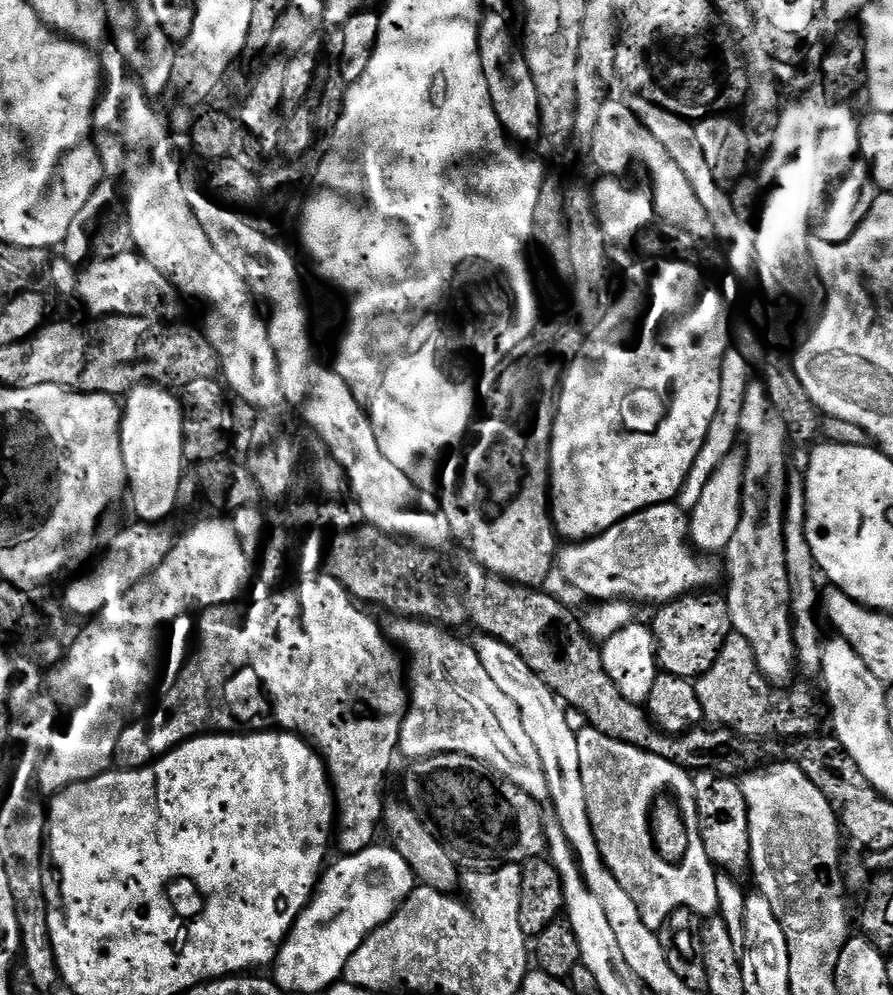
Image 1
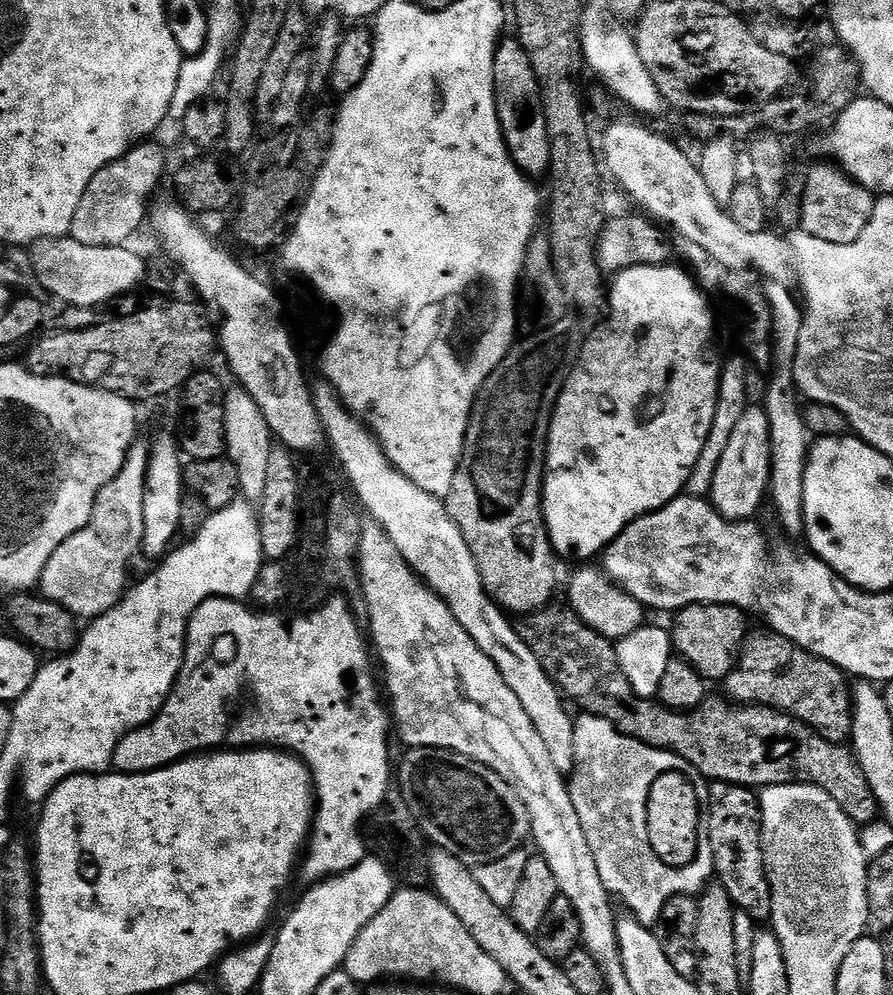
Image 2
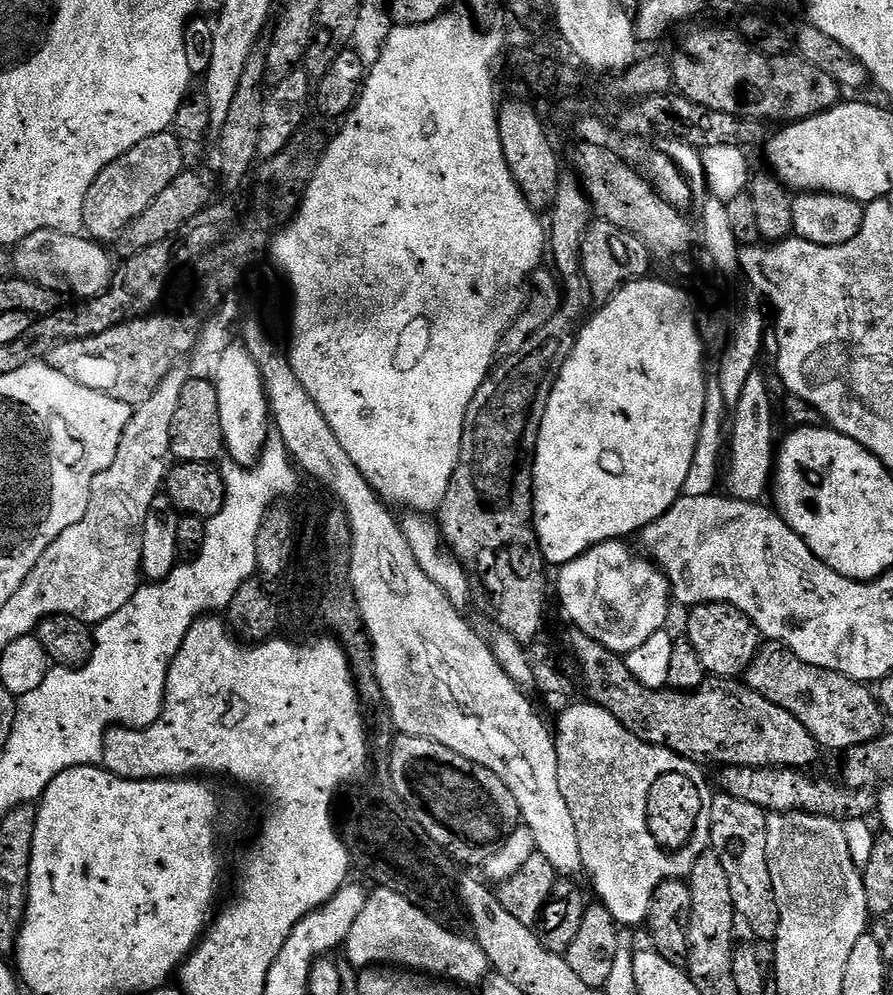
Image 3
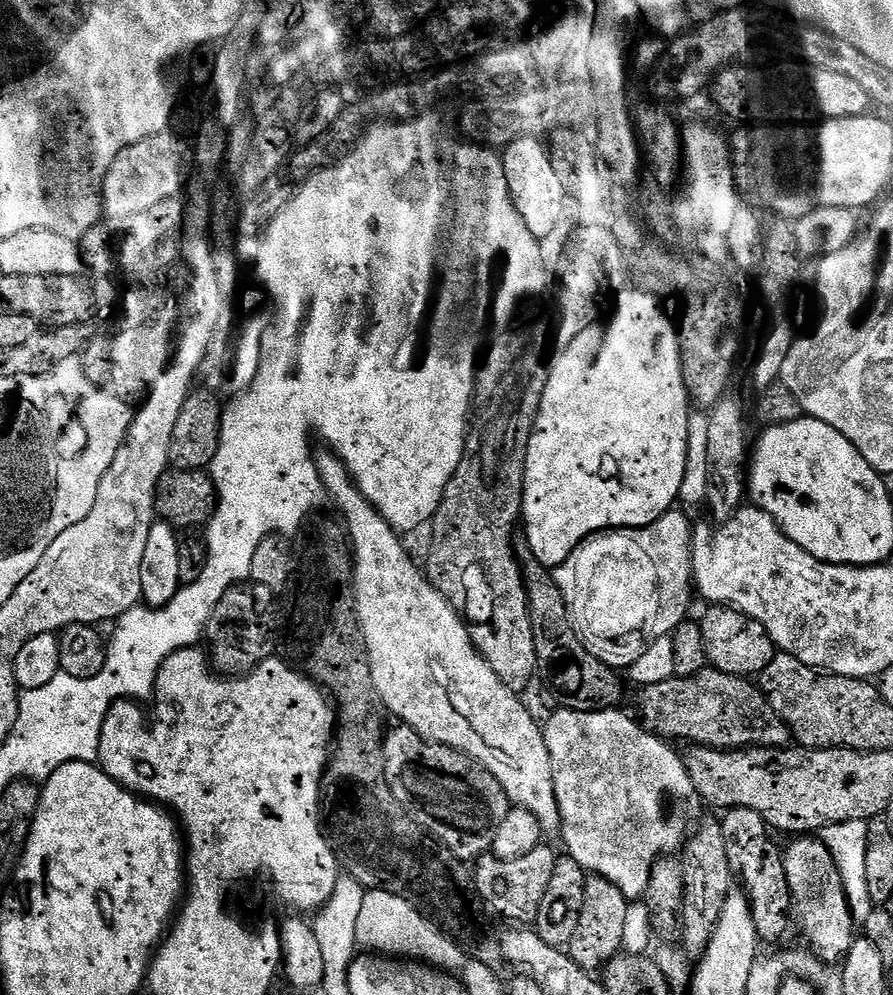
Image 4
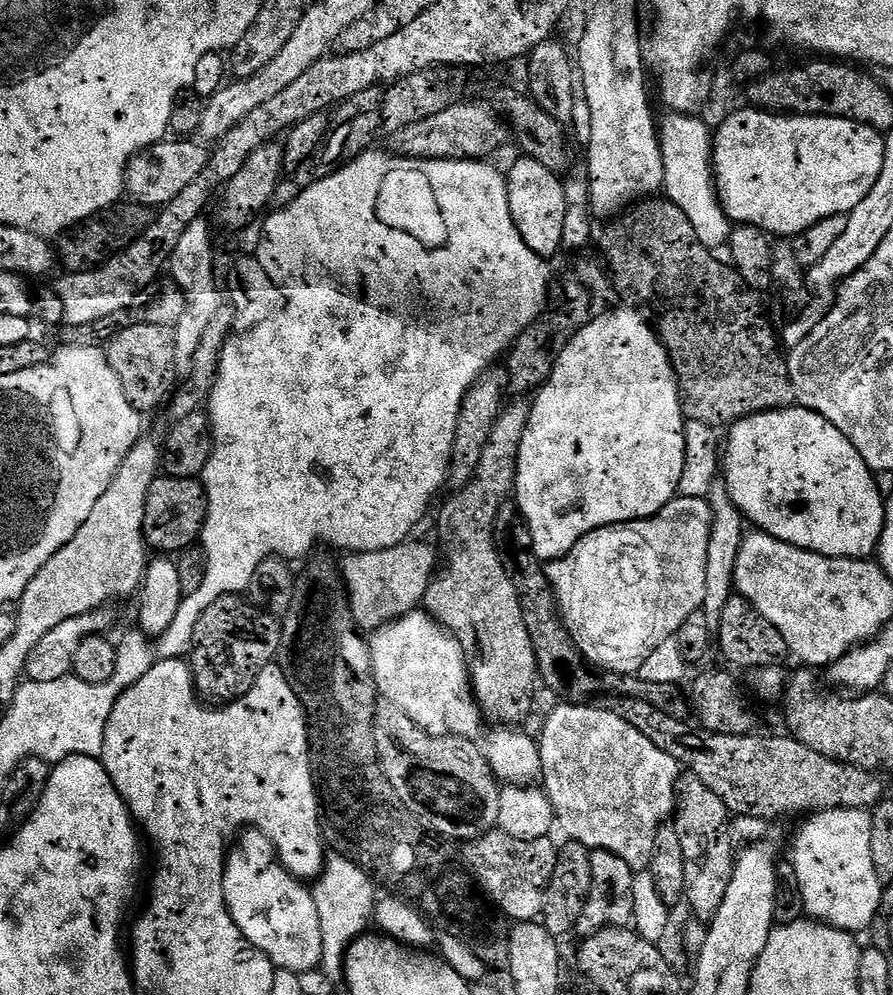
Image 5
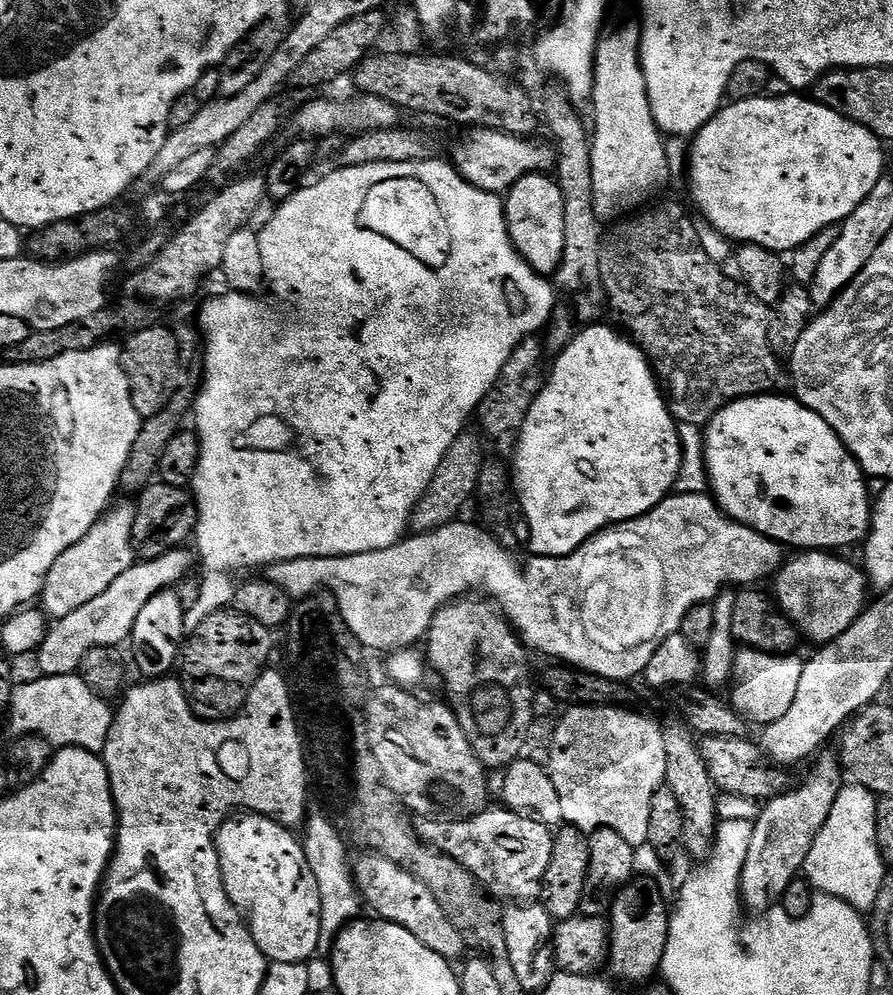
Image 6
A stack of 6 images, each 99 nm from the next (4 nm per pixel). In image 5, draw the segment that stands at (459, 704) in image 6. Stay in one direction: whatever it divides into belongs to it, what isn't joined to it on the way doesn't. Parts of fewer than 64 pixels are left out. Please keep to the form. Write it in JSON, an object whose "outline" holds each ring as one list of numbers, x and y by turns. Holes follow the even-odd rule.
{"outline":[[512,399,516,400,509,404,507,401,501,407,500,417,492,423,490,436,486,438,486,448,482,450,482,458,478,461,478,468,474,470,472,481,455,489,451,493,452,497,440,508,440,540,445,548,444,552,442,548,442,563,439,565,438,575,428,583,422,601,423,611,433,620,437,620,460,643,464,660,468,663,468,679,471,681,476,704,480,707,480,715,485,721,492,723,493,720,493,725,496,726,523,725,520,723,534,712,534,697,538,687,537,660,534,646,531,645,530,632,522,616,518,591,514,588,514,582,507,574,495,546,495,516,504,500,513,495,516,487,516,459,532,409,527,399]]}

